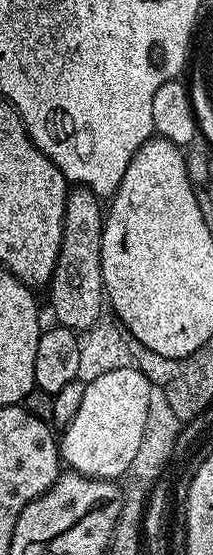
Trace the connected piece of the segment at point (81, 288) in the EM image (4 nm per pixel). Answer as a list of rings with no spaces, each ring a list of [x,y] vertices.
[[[75,187],[68,192],[61,251],[57,255],[55,276],[49,282],[51,309],[59,320],[56,322],[62,328],[86,331],[92,329],[104,316],[105,290],[101,275],[101,235],[104,216],[104,206],[91,189]]]

